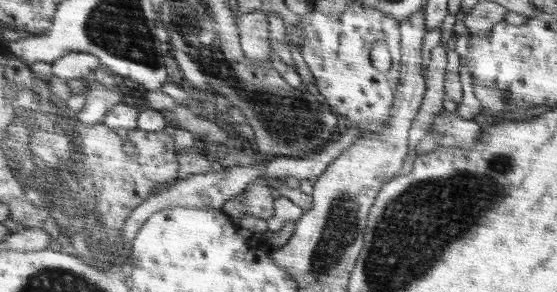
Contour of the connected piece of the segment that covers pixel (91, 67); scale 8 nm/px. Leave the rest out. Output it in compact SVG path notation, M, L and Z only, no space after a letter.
M72 51L70 54L58 58L51 62L52 74L62 80L72 78L89 78L92 77L94 70L102 66L102 62L93 54L88 52Z

